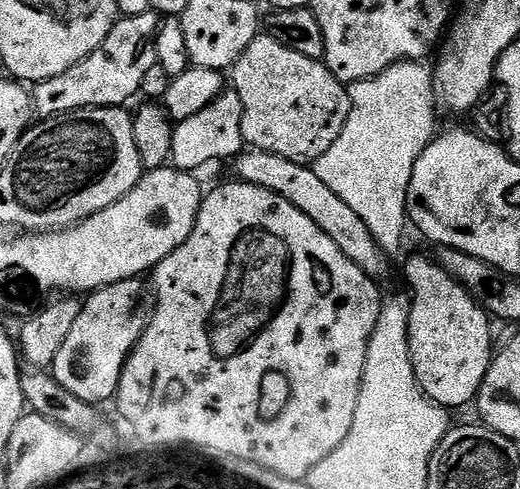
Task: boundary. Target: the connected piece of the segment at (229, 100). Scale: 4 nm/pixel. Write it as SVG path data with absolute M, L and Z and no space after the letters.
M225 89L209 105L205 105L201 113L174 124L171 163L178 171L195 173L206 163L215 163L218 159L234 160L245 147L241 133L242 116L241 97L233 89Z

